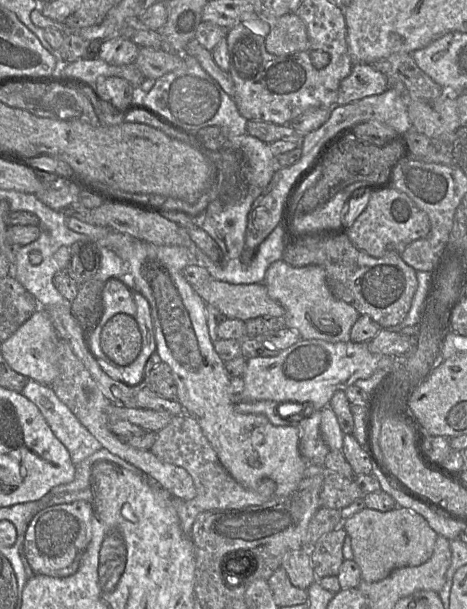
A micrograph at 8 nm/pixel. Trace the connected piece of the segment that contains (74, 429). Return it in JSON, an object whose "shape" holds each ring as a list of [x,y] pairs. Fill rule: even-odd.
{"shape":[[[28,380],[20,394],[37,406],[54,435],[68,450],[74,465],[103,448],[50,386]]]}

